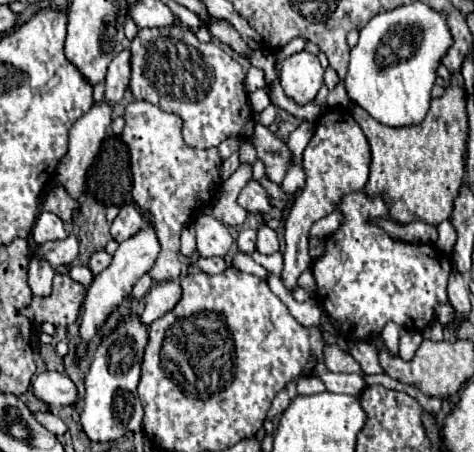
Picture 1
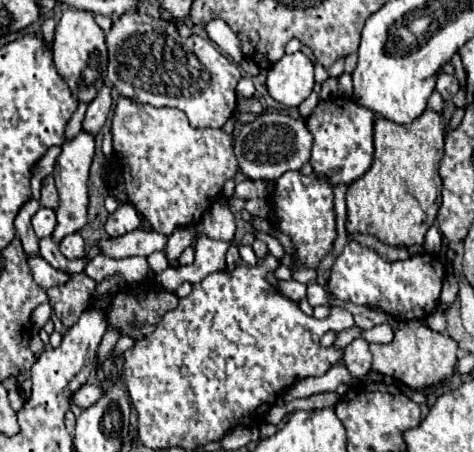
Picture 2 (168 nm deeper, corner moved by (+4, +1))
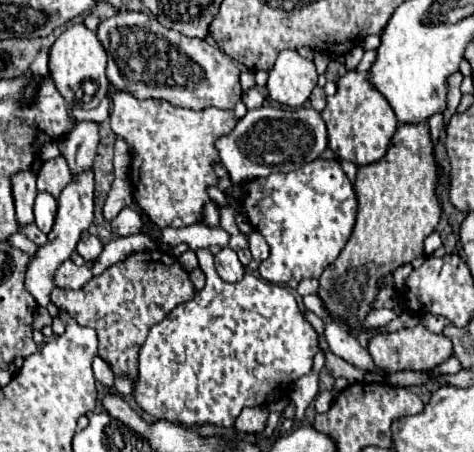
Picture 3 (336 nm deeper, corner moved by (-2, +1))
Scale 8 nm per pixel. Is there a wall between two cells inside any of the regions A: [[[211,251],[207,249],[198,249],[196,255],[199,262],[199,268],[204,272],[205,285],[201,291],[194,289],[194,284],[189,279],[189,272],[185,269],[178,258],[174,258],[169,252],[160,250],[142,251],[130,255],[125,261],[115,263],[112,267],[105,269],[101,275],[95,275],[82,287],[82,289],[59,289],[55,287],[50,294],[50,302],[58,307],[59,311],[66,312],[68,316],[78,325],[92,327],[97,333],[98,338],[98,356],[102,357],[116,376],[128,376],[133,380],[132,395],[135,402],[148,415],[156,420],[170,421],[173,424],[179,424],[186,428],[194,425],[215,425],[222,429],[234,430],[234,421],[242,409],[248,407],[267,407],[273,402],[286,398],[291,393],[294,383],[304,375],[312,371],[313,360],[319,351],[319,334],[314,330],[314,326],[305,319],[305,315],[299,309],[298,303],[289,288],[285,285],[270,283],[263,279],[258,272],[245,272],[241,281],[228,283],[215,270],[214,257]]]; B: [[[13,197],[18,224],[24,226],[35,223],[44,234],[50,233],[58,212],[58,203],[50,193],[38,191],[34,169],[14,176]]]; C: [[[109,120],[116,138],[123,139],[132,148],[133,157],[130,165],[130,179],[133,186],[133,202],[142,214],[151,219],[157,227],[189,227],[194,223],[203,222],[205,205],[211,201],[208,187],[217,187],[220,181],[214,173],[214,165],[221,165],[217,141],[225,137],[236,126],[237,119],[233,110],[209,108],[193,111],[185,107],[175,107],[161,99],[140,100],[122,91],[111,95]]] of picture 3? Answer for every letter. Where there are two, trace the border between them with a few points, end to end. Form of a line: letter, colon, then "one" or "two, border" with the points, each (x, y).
A: two, border (196, 291), (190, 300), (175, 307), (148, 332), (138, 349), (134, 380)
B: two, border (39, 192), (35, 196), (32, 207), (35, 222)
C: one

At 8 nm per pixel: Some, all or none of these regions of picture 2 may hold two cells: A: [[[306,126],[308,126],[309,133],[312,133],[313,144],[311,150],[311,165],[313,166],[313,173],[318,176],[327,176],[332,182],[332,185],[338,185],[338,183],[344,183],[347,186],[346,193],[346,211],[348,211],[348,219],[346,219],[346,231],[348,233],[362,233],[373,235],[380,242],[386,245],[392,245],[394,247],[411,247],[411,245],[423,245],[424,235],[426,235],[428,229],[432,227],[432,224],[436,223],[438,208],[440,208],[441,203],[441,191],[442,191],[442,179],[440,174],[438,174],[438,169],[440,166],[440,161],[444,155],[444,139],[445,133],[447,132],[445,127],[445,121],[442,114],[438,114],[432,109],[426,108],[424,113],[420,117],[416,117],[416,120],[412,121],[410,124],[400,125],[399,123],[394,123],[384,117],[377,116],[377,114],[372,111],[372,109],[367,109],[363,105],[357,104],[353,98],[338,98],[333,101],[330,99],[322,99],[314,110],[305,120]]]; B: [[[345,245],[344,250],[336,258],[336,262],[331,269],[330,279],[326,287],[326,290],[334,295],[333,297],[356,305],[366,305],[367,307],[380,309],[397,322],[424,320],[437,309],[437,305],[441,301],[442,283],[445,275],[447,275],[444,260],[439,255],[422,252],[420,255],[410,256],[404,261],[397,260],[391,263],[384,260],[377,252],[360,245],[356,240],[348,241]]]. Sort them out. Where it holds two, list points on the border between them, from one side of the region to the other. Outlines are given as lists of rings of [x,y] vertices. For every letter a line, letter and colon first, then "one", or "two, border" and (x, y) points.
A: two, border (377, 116), (373, 124), (374, 152), (371, 164), (358, 178), (346, 185)
B: one

